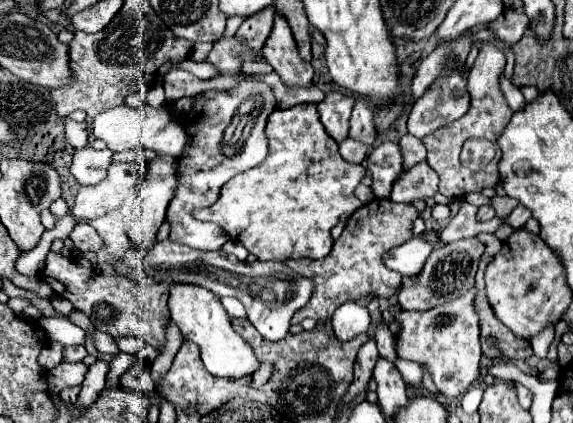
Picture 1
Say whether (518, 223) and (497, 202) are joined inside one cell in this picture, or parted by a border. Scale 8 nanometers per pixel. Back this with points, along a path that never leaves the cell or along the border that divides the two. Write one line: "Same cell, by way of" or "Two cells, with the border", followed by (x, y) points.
Two cells, with the border (506, 221), (509, 215), (512, 213), (512, 211), (519, 204)

